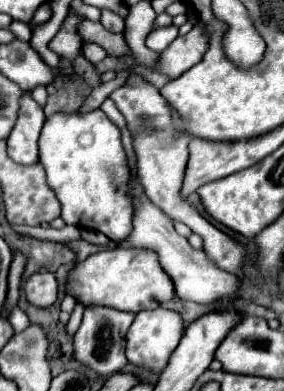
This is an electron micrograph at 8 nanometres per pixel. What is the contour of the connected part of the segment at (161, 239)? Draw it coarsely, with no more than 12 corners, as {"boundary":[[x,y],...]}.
{"boundary":[[138,180],[134,230],[122,248],[150,250],[182,300],[210,304],[238,290],[178,236]]}

